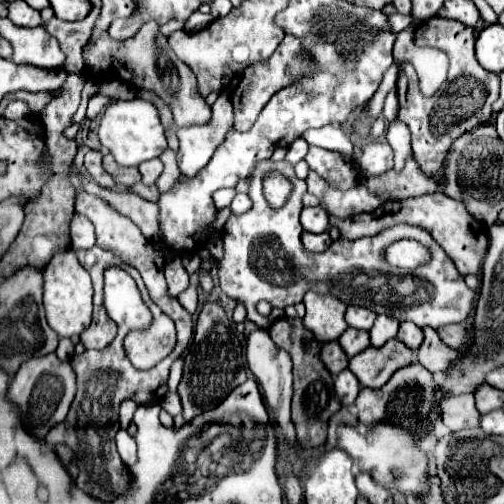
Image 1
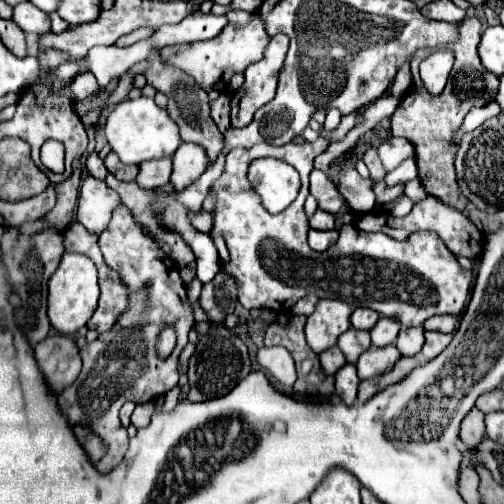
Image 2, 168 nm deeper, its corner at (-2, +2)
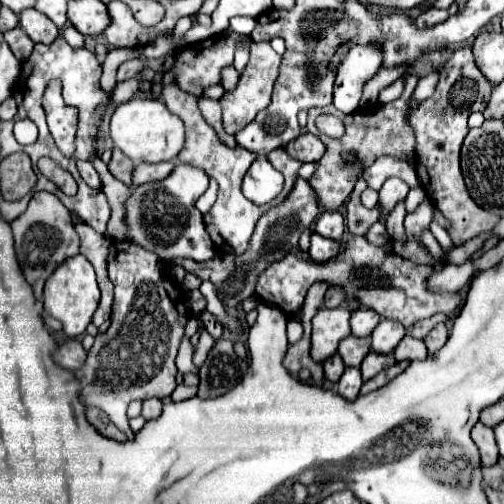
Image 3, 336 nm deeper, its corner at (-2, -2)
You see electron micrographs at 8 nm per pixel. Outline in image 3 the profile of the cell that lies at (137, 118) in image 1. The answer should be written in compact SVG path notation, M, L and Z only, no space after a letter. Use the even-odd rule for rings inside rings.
M133 97L131 101L119 105L111 117L111 139L129 159L143 163L171 161L179 155L185 139L183 121L169 113L165 103L149 97Z

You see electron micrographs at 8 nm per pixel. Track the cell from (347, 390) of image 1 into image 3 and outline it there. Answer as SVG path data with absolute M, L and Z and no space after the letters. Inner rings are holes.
M347 367L345 373L341 375L339 383L337 383L337 391L339 391L345 399L353 401L353 399L359 395L361 385L363 385L363 381L361 381L361 371L355 369L355 367Z

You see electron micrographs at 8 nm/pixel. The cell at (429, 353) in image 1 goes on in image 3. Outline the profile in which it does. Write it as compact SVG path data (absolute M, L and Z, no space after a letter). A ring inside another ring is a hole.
M441 323L441 325L435 325L435 329L425 337L425 345L427 345L427 351L429 353L435 353L437 349L441 349L447 341L449 333L447 333L447 327Z

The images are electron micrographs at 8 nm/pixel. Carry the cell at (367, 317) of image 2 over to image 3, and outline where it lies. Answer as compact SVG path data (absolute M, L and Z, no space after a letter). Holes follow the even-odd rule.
M361 307L351 313L351 333L355 337L369 337L379 321L381 321L381 317L377 313Z

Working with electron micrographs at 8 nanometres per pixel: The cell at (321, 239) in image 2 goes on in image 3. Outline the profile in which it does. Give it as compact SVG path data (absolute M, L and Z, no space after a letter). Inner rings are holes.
M317 233L311 235L311 249L309 255L313 257L313 261L329 261L333 257L337 257L337 253L341 251L341 245L333 239L321 237Z

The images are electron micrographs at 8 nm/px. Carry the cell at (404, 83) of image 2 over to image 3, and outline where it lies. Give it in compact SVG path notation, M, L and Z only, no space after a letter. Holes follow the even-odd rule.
M409 75L405 89L403 89L403 95L397 101L387 103L387 105L383 105L383 109L377 109L375 113L367 113L367 115L363 115L363 109L361 111L357 109L355 113L349 113L349 115L341 115L333 105L317 107L317 109L309 111L309 121L307 121L309 133L317 135L327 147L325 155L317 161L319 163L317 171L309 177L309 185L313 187L321 207L331 209L331 211L339 209L345 203L345 199L351 195L363 169L367 169L381 155L391 155L401 161L415 163L415 137L413 137L411 125L407 123L407 111L409 111L409 103L411 103L415 85L417 85L417 77ZM321 113L333 113L339 119L343 119L345 135L339 139L331 139L323 133L319 133L319 129L315 127L315 117Z

